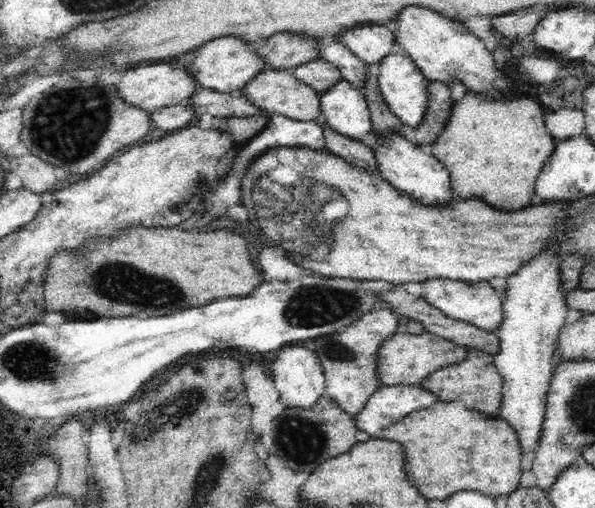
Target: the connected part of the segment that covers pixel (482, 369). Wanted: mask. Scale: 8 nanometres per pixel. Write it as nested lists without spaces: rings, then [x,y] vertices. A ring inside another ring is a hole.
[[[469,349],[467,356],[457,364],[440,368],[420,382],[421,388],[437,394],[442,402],[460,401],[464,407],[477,410],[491,416],[497,416],[502,406],[504,382],[494,365],[494,355],[482,350]]]

